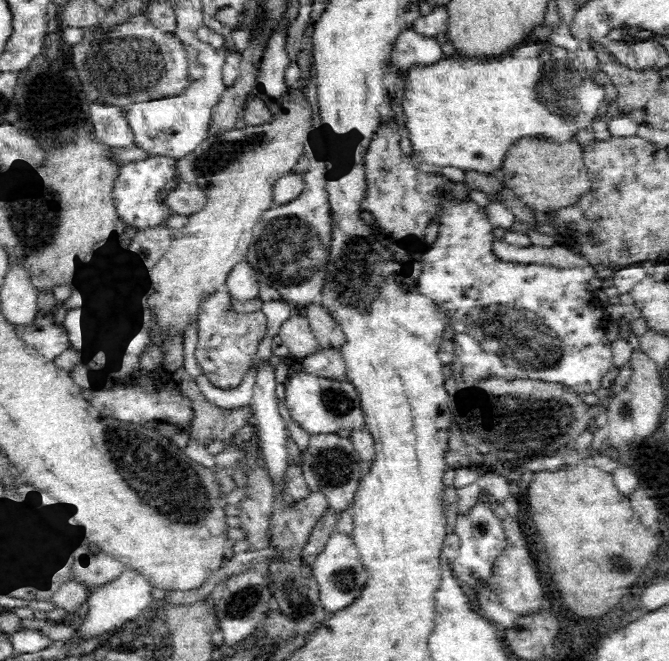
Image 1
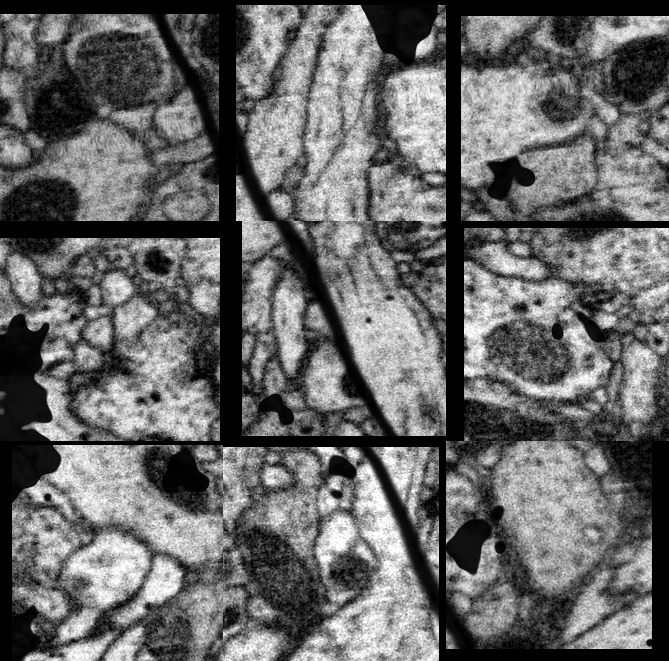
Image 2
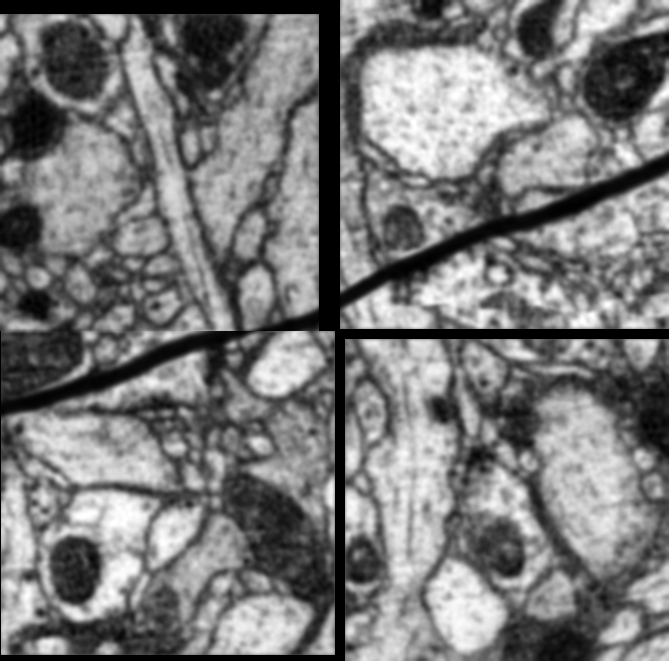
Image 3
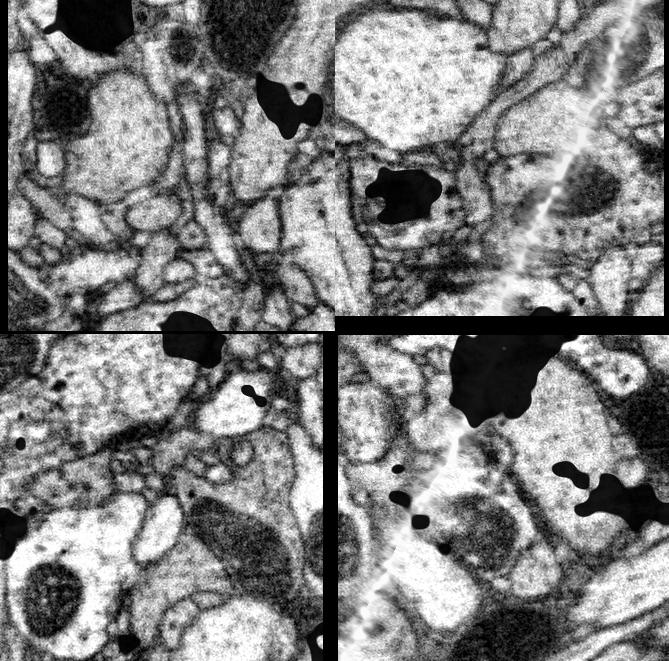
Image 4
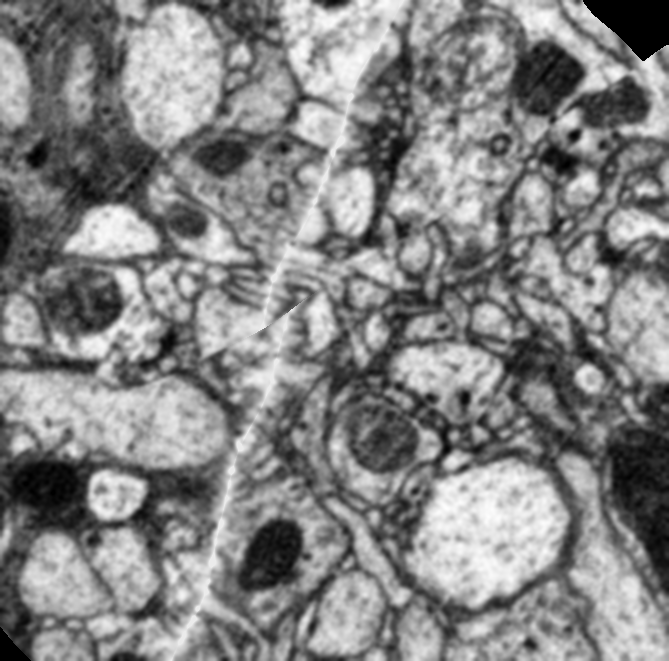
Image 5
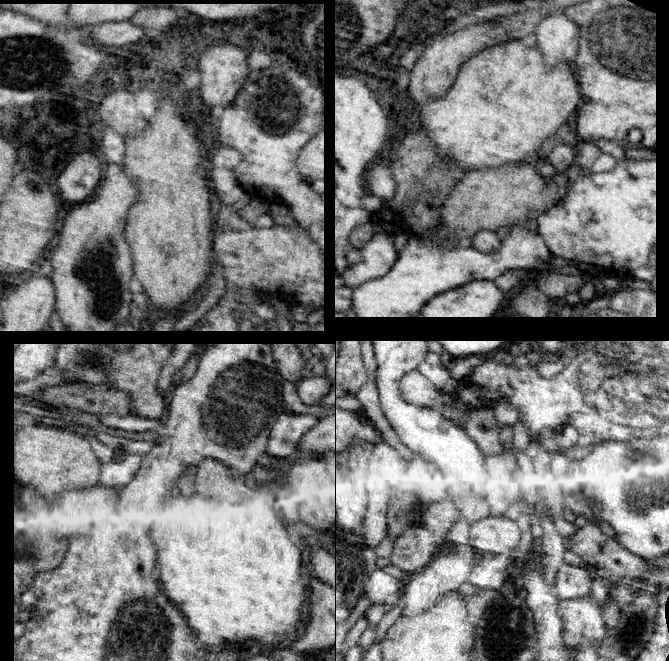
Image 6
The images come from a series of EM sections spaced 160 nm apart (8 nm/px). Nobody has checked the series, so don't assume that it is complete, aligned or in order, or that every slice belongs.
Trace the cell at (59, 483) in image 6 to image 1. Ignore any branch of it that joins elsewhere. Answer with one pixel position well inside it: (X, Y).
(547, 176)

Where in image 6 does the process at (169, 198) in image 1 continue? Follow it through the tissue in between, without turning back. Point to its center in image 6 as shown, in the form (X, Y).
(500, 535)

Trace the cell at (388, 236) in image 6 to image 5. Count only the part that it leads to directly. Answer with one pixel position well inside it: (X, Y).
(323, 329)

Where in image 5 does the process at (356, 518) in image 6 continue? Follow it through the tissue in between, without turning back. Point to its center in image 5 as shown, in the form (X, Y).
(454, 380)

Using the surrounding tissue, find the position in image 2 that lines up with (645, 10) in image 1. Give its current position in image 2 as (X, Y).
(657, 27)

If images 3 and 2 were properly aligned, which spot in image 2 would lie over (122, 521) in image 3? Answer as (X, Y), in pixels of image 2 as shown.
(130, 543)

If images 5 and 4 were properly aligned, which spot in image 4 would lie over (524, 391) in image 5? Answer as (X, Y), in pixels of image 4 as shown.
(271, 161)

